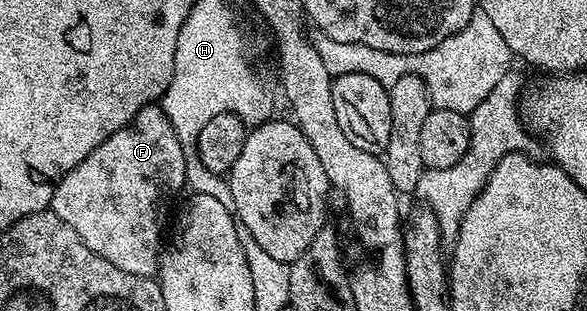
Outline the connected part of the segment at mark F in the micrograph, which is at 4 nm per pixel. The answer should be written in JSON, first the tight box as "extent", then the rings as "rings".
{"extent":[53,104,186,277],"rings":[[[160,104],[143,107],[135,119],[99,143],[79,167],[61,177],[53,192],[53,213],[95,255],[115,263],[119,271],[153,277],[163,248],[169,204],[185,185],[185,153],[186,146],[175,135],[175,127],[171,127],[171,119],[167,119]]]}

